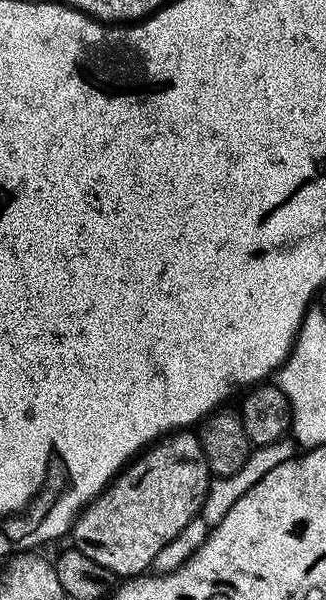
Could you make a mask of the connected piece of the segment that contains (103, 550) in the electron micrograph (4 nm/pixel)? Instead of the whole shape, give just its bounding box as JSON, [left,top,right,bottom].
[71,431,210,578]

